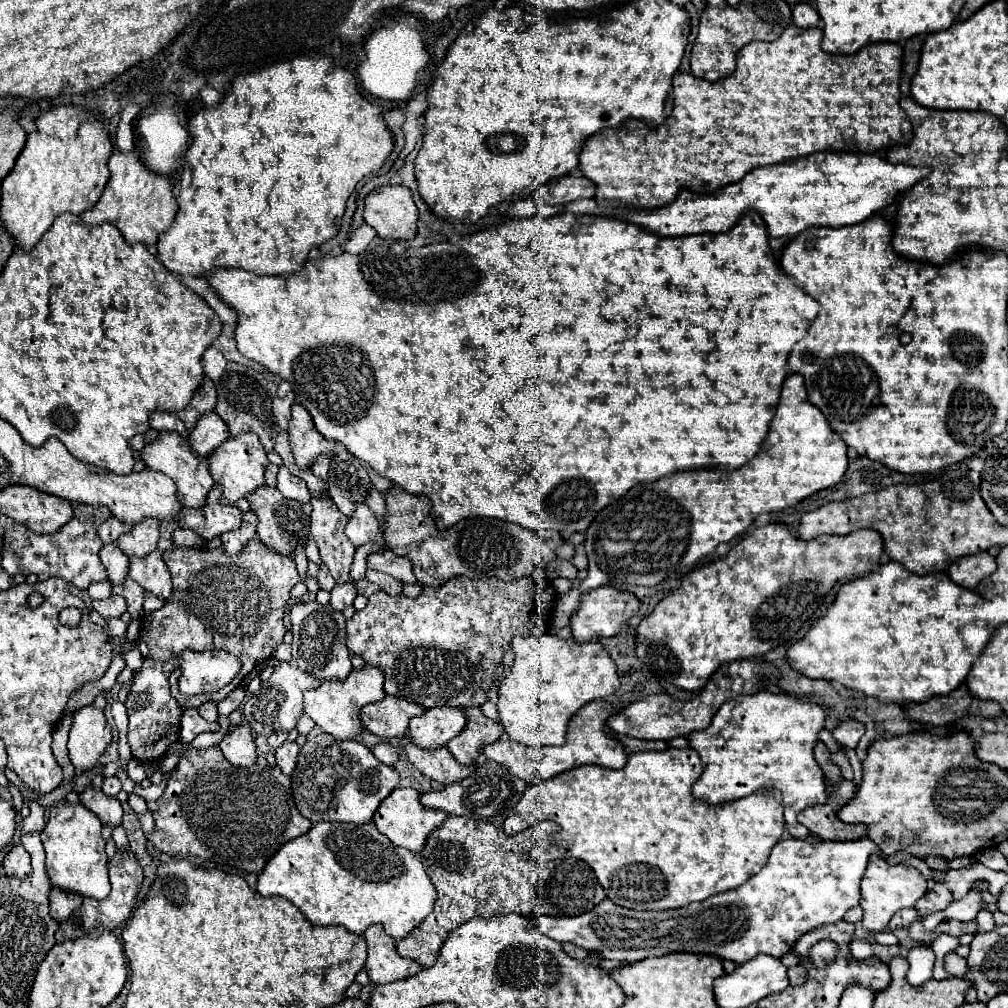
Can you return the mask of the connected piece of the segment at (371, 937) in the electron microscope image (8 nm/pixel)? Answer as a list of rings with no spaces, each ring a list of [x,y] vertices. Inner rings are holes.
[[[371,925],[363,933],[367,943],[365,969],[375,985],[413,977],[421,971],[421,965],[413,959],[403,959],[395,951],[395,939],[391,939],[381,925]]]

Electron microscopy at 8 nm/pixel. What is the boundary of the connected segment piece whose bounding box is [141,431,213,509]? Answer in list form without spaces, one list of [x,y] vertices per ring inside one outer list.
[[[161,431],[159,437],[151,443],[147,443],[141,451],[141,459],[143,463],[147,465],[147,469],[153,469],[153,471],[159,471],[159,473],[165,473],[167,477],[171,477],[177,485],[177,499],[181,505],[185,507],[203,507],[205,499],[207,499],[207,493],[209,489],[213,487],[213,479],[209,475],[209,465],[207,465],[207,459],[199,457],[189,441],[185,437],[181,437],[179,433],[175,431]]]

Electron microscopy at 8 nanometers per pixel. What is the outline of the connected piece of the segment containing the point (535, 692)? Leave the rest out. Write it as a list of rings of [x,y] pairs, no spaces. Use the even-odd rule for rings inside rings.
[[[541,635],[541,637],[513,637],[511,651],[515,653],[513,665],[509,673],[499,681],[499,701],[497,711],[505,735],[529,747],[547,747],[563,743],[563,735],[567,731],[567,723],[571,715],[597,699],[613,695],[619,689],[619,677],[615,673],[615,663],[607,655],[601,643],[577,643],[575,639],[559,639],[555,635]]]

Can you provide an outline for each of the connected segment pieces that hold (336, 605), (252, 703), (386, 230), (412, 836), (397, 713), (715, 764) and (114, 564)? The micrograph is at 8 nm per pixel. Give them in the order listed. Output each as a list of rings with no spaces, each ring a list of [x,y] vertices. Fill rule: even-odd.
[[[335,583],[331,589],[331,607],[335,611],[343,611],[345,607],[353,605],[353,599],[357,597],[357,585],[355,583]]]
[[[295,663],[277,665],[273,675],[269,679],[265,679],[261,683],[261,689],[257,693],[253,693],[251,699],[243,705],[243,715],[245,715],[247,723],[251,725],[253,733],[269,737],[275,731],[291,731],[297,725],[299,715],[303,713],[303,691],[307,691],[311,687],[319,687],[319,683],[321,683],[319,679],[301,671]]]
[[[385,185],[371,191],[365,199],[363,219],[387,241],[413,239],[417,235],[417,207],[411,191],[403,185]]]
[[[399,787],[399,789],[395,789],[395,791],[379,805],[379,809],[377,809],[375,815],[373,815],[373,823],[375,823],[377,831],[383,833],[383,835],[387,835],[387,839],[389,839],[391,843],[395,843],[395,845],[399,845],[399,847],[403,847],[403,849],[409,849],[409,851],[413,851],[413,853],[419,853],[419,851],[423,849],[423,843],[425,843],[427,835],[429,835],[435,827],[439,827],[439,823],[443,823],[445,817],[447,817],[445,811],[423,807],[423,805],[419,803],[419,793],[417,793],[417,791],[413,791],[413,789],[409,789],[409,787],[405,787],[405,789]]]
[[[385,695],[383,701],[365,705],[359,711],[359,719],[363,727],[373,735],[381,739],[393,739],[393,737],[403,737],[407,733],[407,723],[411,721],[411,717],[421,715],[423,711],[425,711],[423,707],[411,701]]]
[[[759,691],[723,703],[707,729],[687,735],[691,749],[697,751],[703,765],[703,775],[693,785],[693,795],[717,805],[761,789],[777,789],[783,795],[785,821],[787,815],[797,815],[803,807],[825,803],[823,771],[813,757],[813,747],[823,727],[823,707],[813,701],[799,701],[791,695]],[[787,805],[793,805],[791,811],[795,813],[787,813]]]
[[[117,543],[103,545],[99,551],[99,557],[101,557],[101,563],[105,565],[105,569],[109,573],[109,581],[111,583],[123,583],[123,579],[127,577],[129,557],[123,555],[119,545]]]

